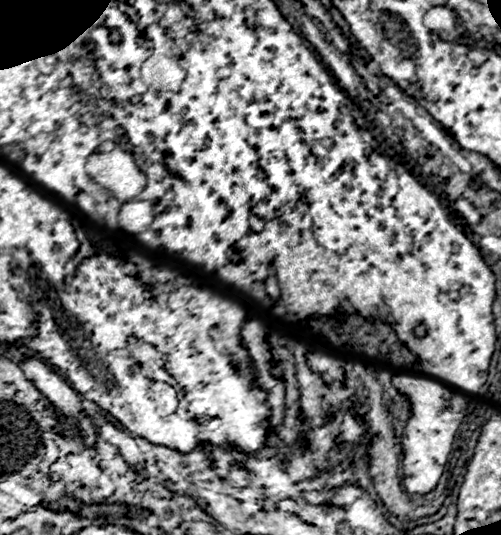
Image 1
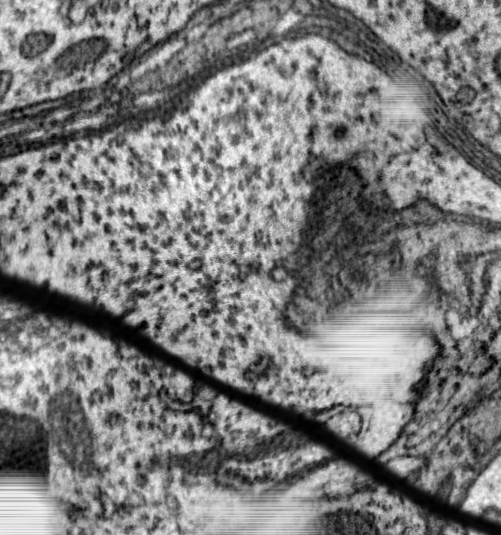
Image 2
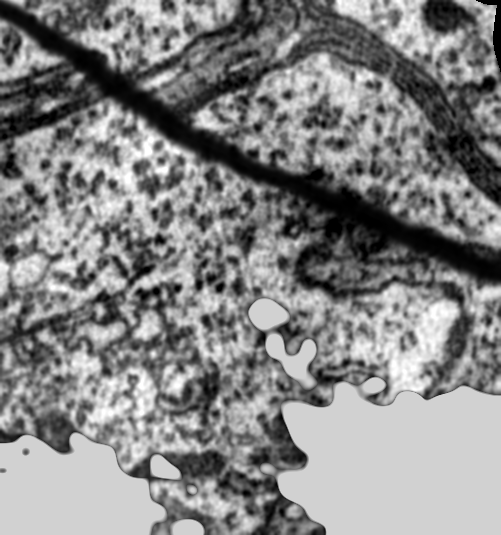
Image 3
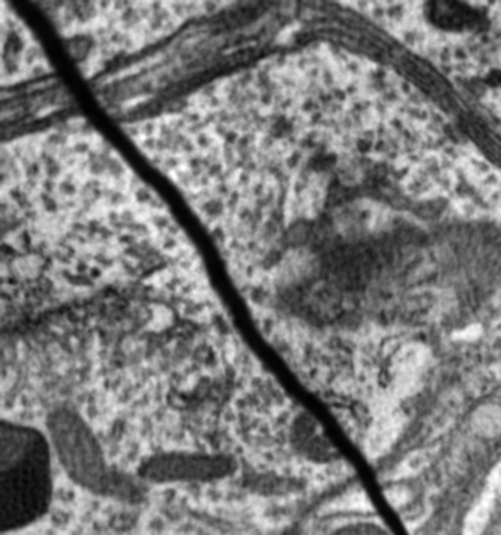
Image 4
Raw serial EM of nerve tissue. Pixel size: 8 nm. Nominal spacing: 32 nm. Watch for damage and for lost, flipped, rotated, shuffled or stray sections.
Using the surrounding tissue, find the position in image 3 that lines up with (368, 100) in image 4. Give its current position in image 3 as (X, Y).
(365, 113)

